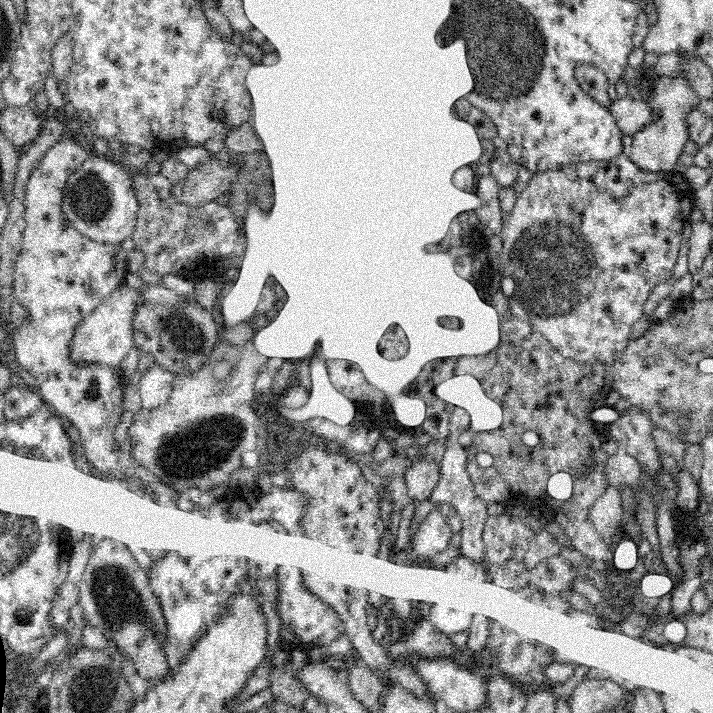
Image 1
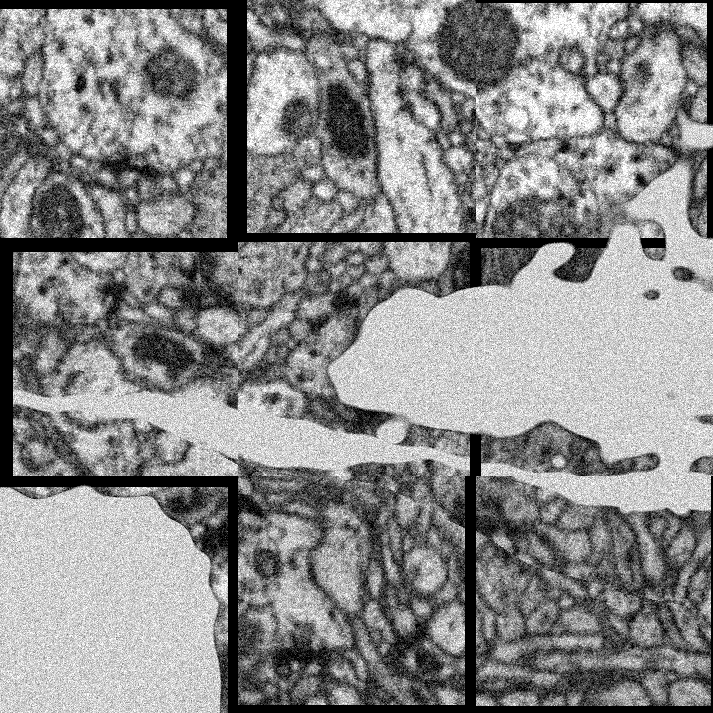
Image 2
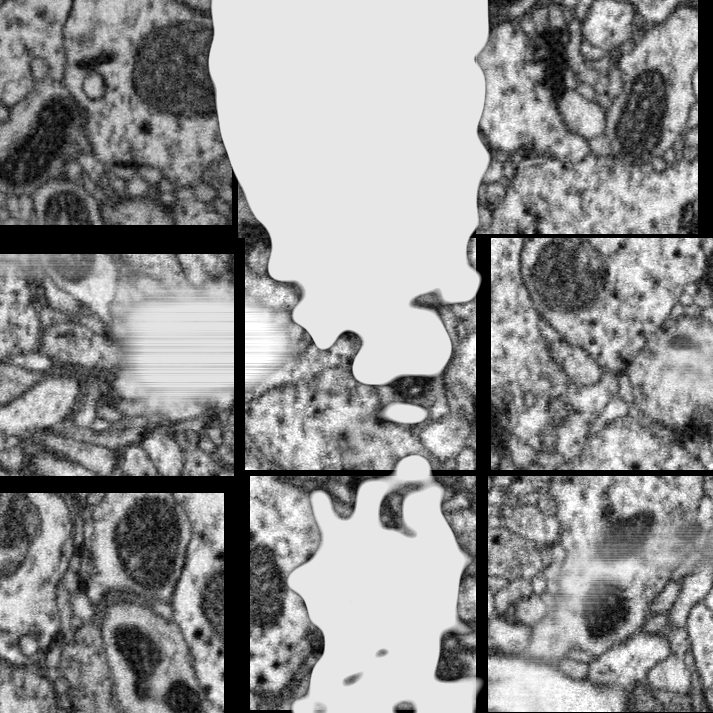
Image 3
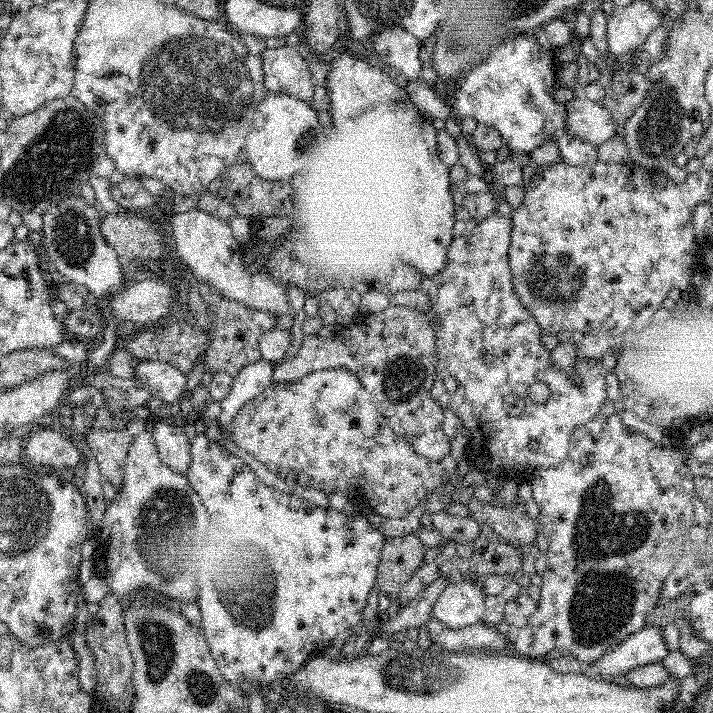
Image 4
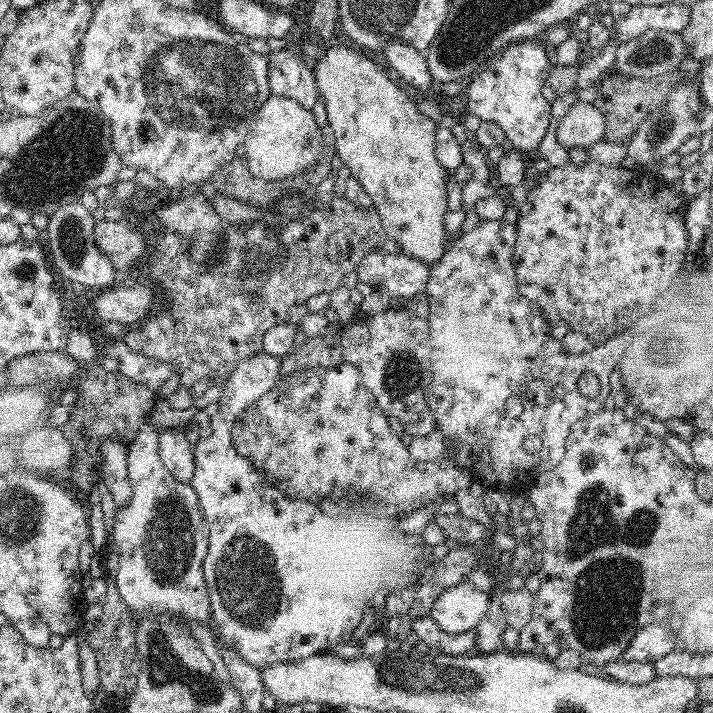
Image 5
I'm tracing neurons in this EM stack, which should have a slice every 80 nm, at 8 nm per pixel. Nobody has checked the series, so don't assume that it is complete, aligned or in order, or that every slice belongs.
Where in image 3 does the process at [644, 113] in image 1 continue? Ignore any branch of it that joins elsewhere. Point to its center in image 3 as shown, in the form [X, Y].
[586, 117]

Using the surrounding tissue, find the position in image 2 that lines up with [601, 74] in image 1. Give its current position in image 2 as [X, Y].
[585, 52]

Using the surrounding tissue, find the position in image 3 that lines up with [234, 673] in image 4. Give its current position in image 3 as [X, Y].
[219, 690]

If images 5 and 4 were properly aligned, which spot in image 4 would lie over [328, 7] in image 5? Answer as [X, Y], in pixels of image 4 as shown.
[328, 7]

